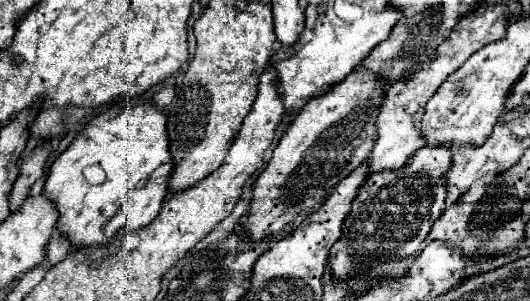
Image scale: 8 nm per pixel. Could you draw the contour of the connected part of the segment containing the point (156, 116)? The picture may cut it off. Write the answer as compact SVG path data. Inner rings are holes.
M140 104L140 106L132 106L132 108L120 108L120 106L112 106L108 110L104 110L100 116L96 116L88 126L84 126L84 130L74 138L74 142L68 146L66 152L62 152L54 164L50 166L50 172L46 176L46 184L44 184L44 194L46 198L52 198L56 210L60 212L58 218L58 232L60 236L64 236L72 248L88 248L88 246L104 246L110 244L122 228L128 230L140 230L142 226L148 226L160 212L162 202L168 194L168 170L172 170L172 158L168 158L168 134L166 134L166 114L162 110L158 110L154 104Z

